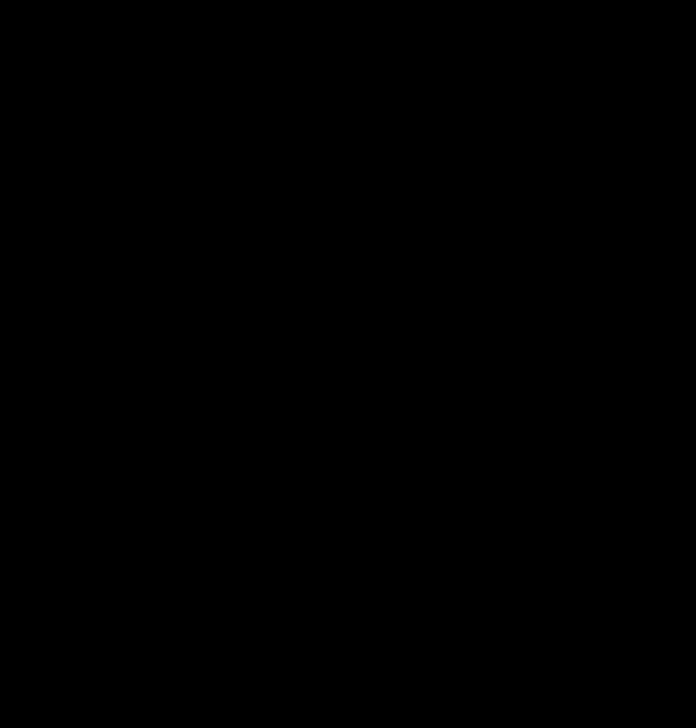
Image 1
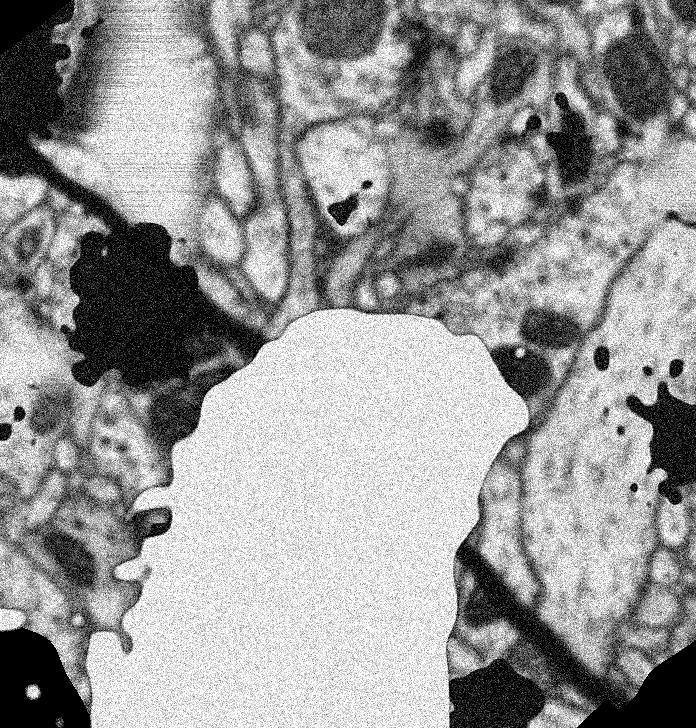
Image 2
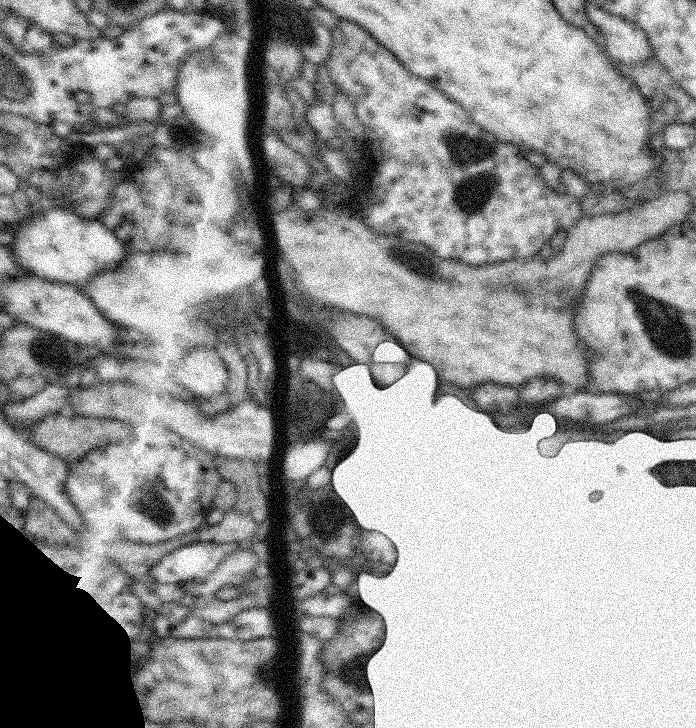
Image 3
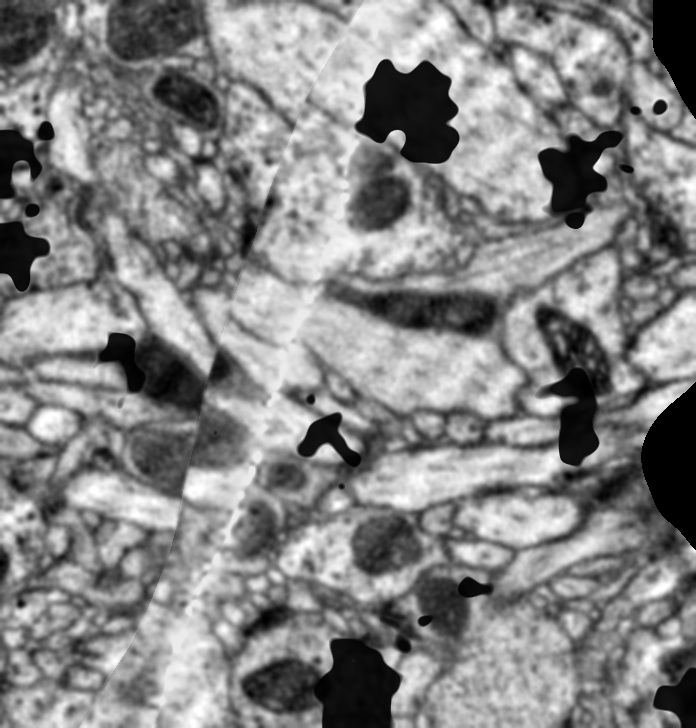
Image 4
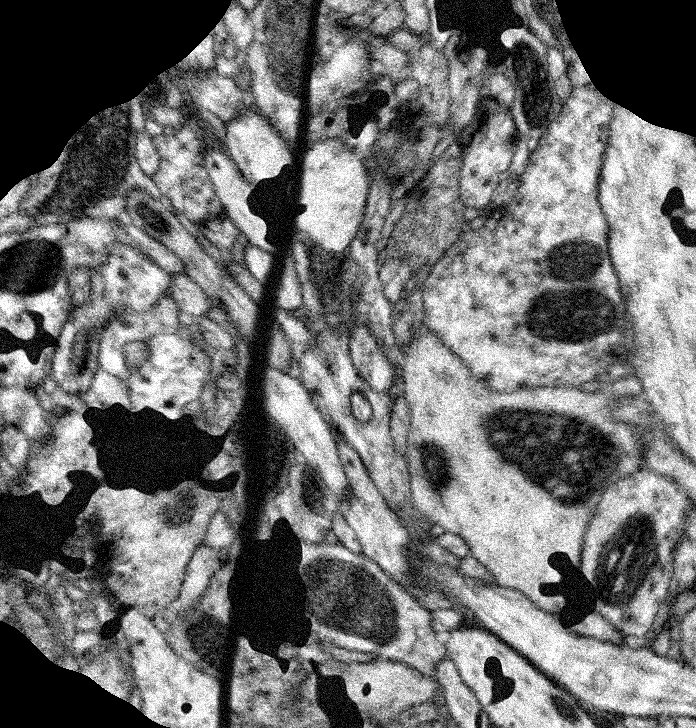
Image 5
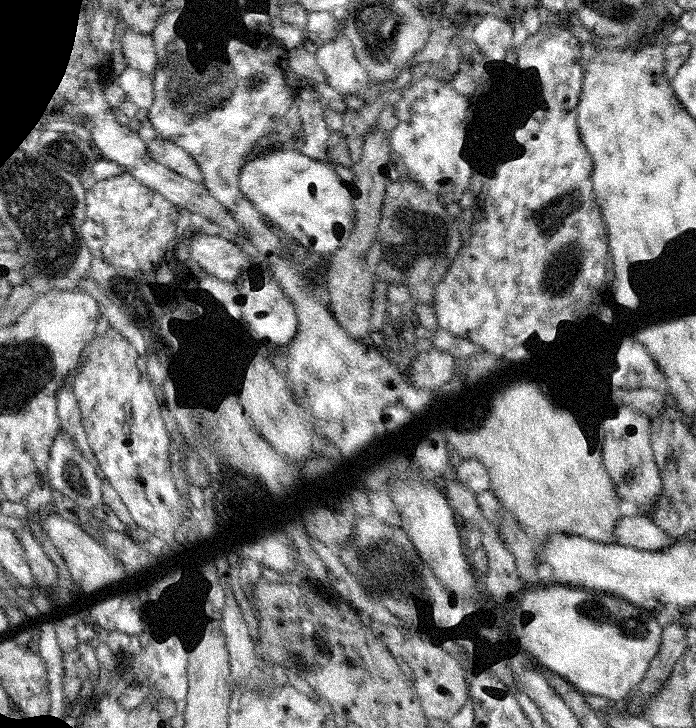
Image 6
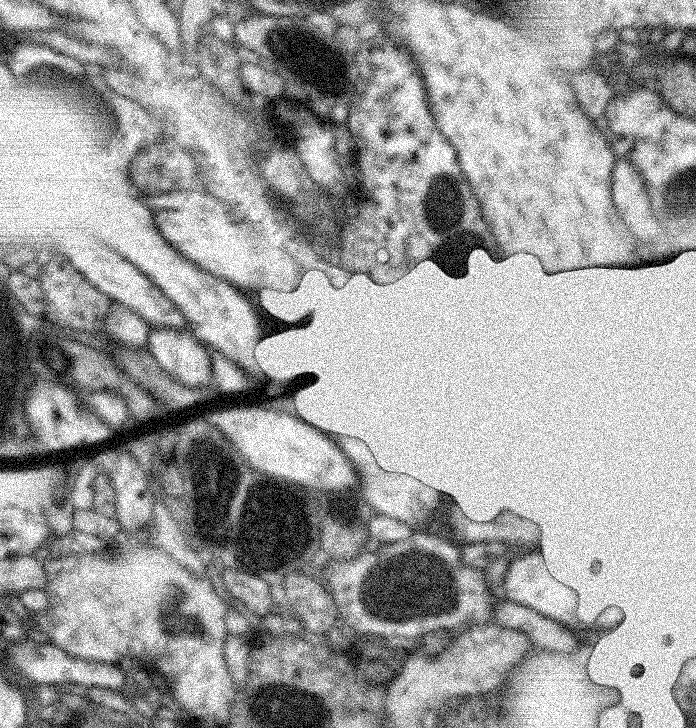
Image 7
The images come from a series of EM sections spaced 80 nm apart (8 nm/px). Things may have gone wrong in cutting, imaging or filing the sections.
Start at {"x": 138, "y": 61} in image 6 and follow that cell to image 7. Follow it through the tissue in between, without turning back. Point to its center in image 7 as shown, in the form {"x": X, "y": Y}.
{"x": 0, "y": 80}

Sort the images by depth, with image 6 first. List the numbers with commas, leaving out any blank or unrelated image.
6, 2, 5, 7, 4, 3

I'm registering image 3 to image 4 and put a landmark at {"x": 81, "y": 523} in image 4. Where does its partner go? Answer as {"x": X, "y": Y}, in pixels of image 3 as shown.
{"x": 252, "y": 469}

